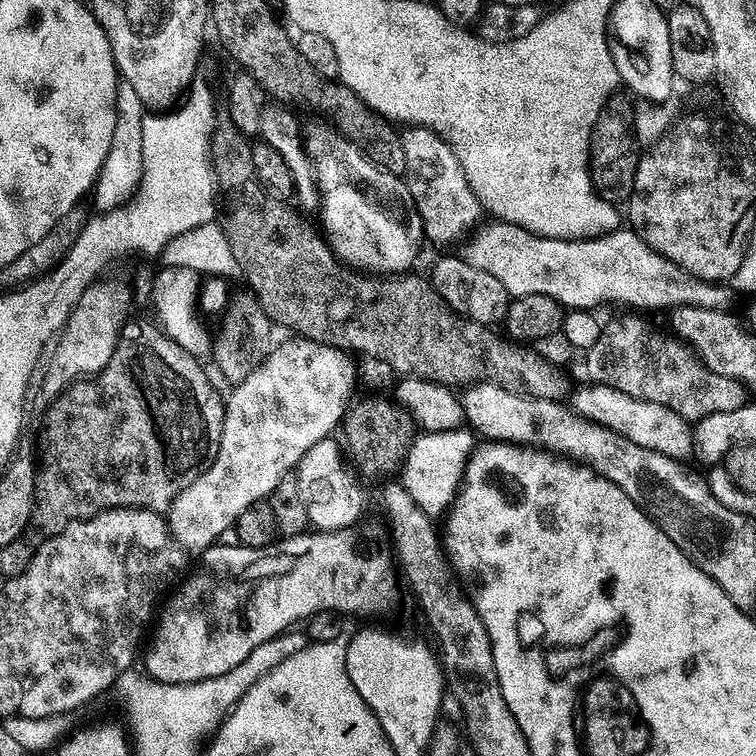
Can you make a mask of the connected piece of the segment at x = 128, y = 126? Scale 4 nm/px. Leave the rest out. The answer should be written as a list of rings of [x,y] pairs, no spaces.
[[[121,79],[116,85],[116,121],[114,138],[110,138],[110,151],[106,153],[106,162],[96,179],[92,199],[96,202],[97,213],[109,212],[122,206],[132,198],[142,178],[142,126],[146,121],[146,109],[142,98],[134,91],[130,82]]]

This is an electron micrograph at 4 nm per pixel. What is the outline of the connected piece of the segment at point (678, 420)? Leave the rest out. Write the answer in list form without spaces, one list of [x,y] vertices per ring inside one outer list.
[[[591,383],[584,390],[577,389],[570,398],[571,407],[576,415],[594,420],[630,438],[630,442],[638,442],[638,446],[646,446],[646,450],[654,450],[672,460],[687,461],[687,456],[694,452],[694,432],[689,421],[684,420],[674,410],[662,406],[658,402],[646,402],[642,398],[634,398],[630,394],[622,394],[622,390],[614,390],[605,384]]]

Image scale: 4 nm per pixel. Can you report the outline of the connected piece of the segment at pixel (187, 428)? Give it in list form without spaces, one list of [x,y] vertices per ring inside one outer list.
[[[135,318],[129,319],[124,329],[120,331],[116,349],[108,365],[91,378],[81,378],[69,384],[55,400],[49,403],[43,413],[44,429],[41,430],[40,436],[38,435],[36,497],[30,525],[31,535],[40,536],[39,538],[57,536],[75,520],[88,520],[108,508],[148,508],[152,512],[163,513],[172,505],[174,498],[182,494],[182,490],[186,490],[186,486],[190,486],[190,482],[194,482],[194,478],[201,476],[214,462],[218,454],[220,435],[224,429],[225,401],[216,393],[215,386],[208,381],[208,376],[204,373],[205,365],[186,350],[182,350],[182,346],[178,346],[178,342],[171,340],[163,328],[155,323],[152,324],[139,324]]]

